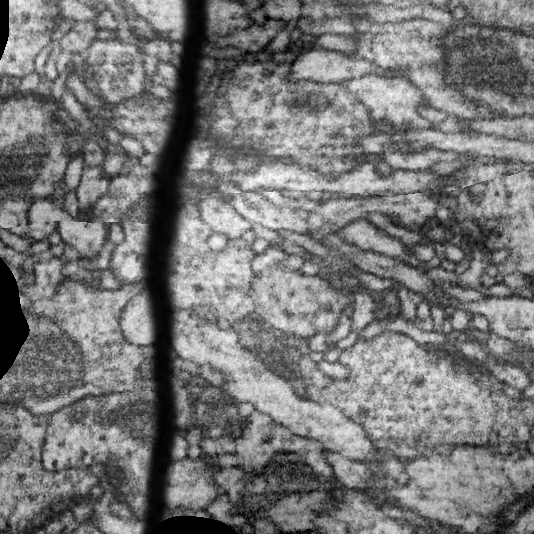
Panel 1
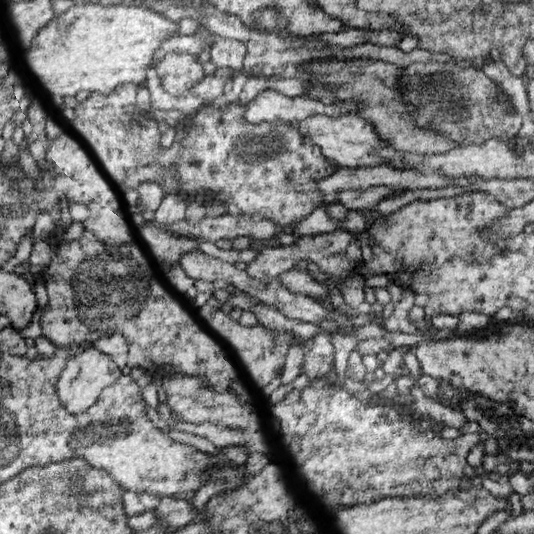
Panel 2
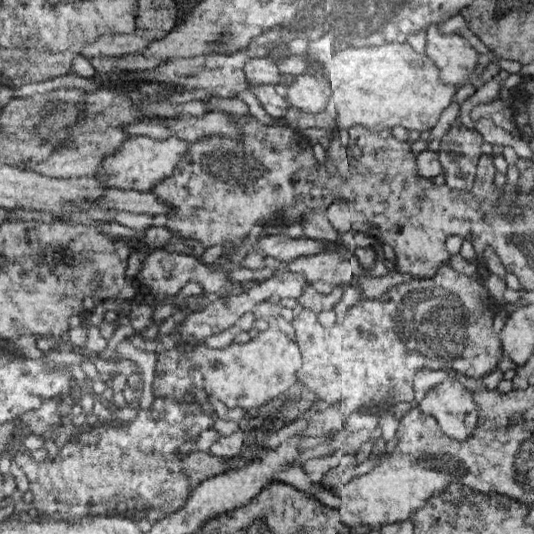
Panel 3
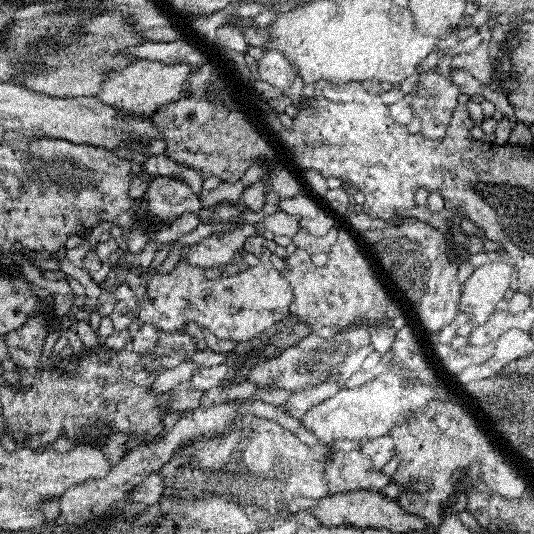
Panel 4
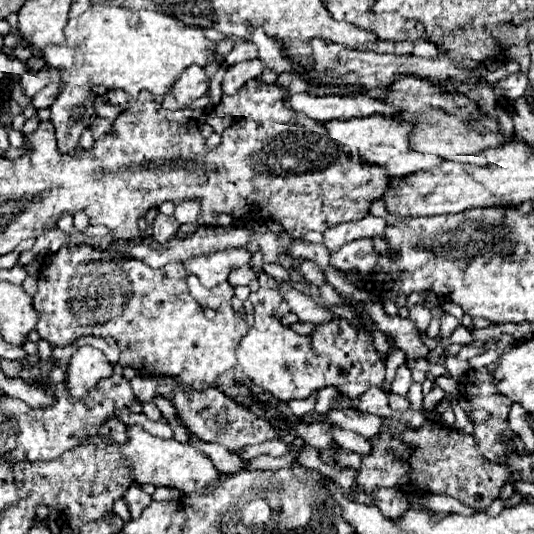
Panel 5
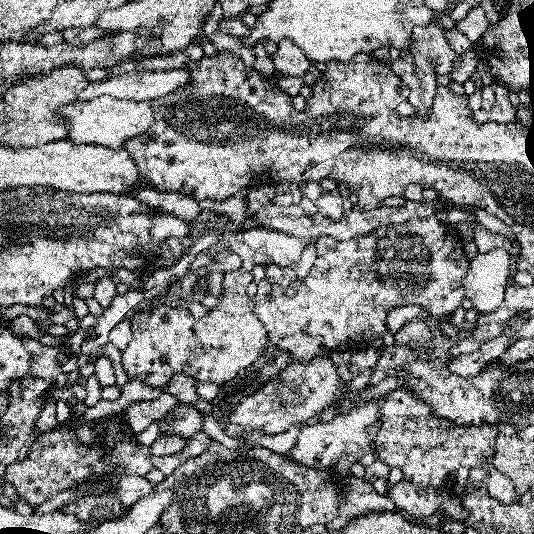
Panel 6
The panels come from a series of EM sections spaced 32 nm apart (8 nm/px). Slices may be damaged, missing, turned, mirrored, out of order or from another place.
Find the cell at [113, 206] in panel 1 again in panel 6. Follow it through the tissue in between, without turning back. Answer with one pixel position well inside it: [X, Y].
[341, 305]

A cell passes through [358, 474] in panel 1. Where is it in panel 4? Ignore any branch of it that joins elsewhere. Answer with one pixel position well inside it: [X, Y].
[149, 491]

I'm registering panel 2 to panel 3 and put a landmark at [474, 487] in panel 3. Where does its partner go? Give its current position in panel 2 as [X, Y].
[59, 460]

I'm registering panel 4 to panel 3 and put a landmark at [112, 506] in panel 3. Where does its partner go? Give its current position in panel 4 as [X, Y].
[85, 434]

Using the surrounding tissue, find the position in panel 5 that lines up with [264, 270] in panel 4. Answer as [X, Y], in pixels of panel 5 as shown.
[261, 325]

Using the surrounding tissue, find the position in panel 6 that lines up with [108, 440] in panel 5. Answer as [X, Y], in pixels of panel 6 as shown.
[403, 410]

